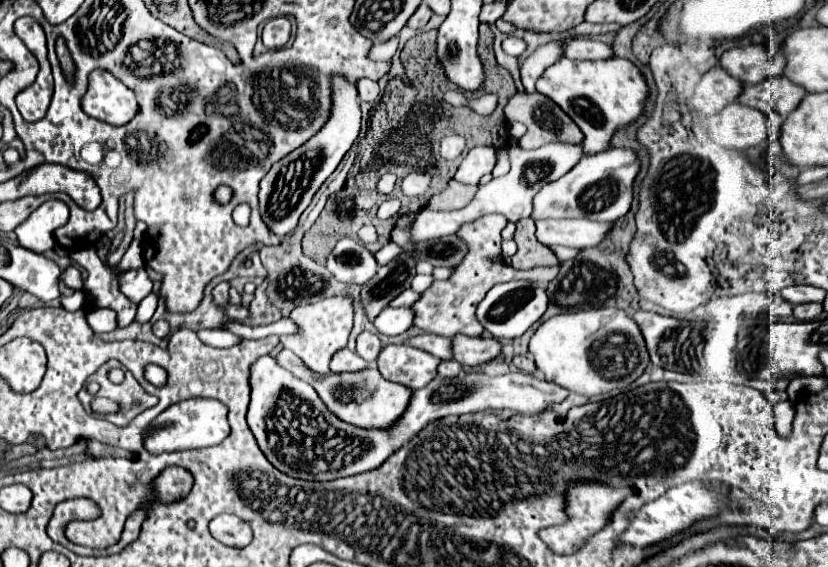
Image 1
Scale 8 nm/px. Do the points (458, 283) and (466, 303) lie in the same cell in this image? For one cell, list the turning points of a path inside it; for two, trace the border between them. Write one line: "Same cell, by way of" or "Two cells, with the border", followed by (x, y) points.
Same cell, by way of (462, 293)

